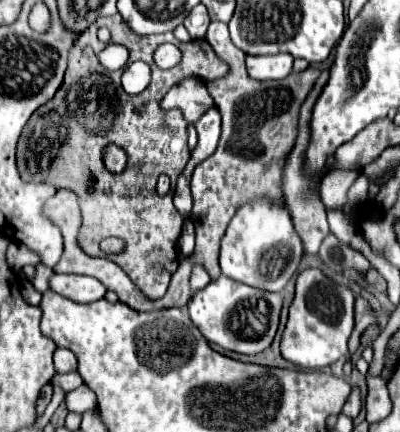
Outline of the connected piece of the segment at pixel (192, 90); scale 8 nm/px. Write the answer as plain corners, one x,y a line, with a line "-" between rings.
183,79
171,87
171,91
161,101
163,109
179,109
187,123
195,123
209,107
213,107
213,99
199,79

